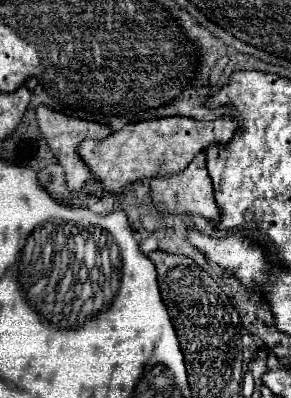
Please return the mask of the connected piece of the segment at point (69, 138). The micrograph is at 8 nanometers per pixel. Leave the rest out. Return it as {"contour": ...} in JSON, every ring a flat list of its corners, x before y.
{"contour":[[38,106,36,108,36,118,38,118,38,124,40,124,40,130,42,130,42,136,46,138,48,146,52,148,54,156,60,160,62,168,64,168,64,174,68,178,68,188,78,192,86,180,92,178,92,172,88,170,88,166,84,164,84,160,80,158,78,154,78,146,82,140,86,138,92,138,92,140,102,140,106,138,108,134,112,134,112,128,106,126,106,124,96,124,96,122,88,122,88,120,80,120,80,118,72,118,72,116,66,116,66,114,60,114,48,106]]}

